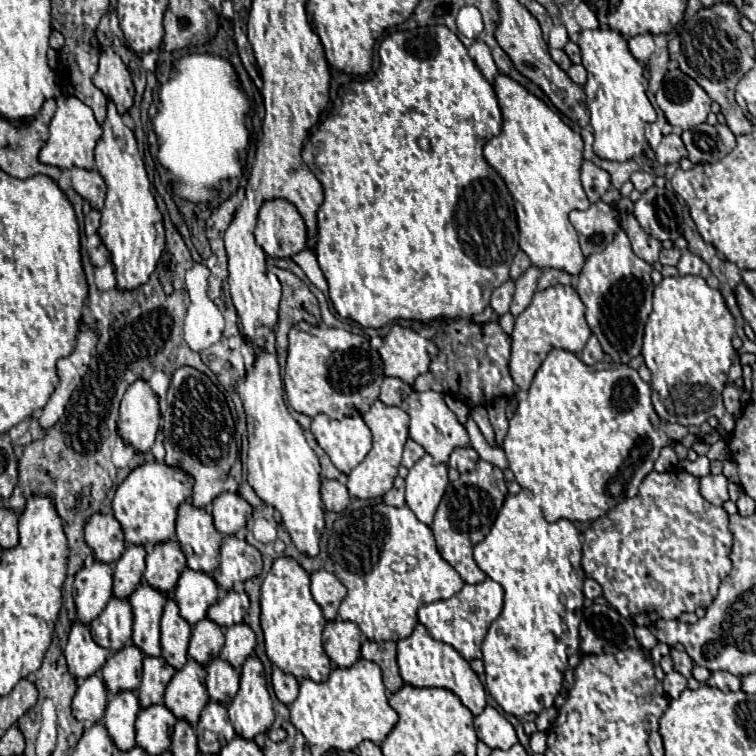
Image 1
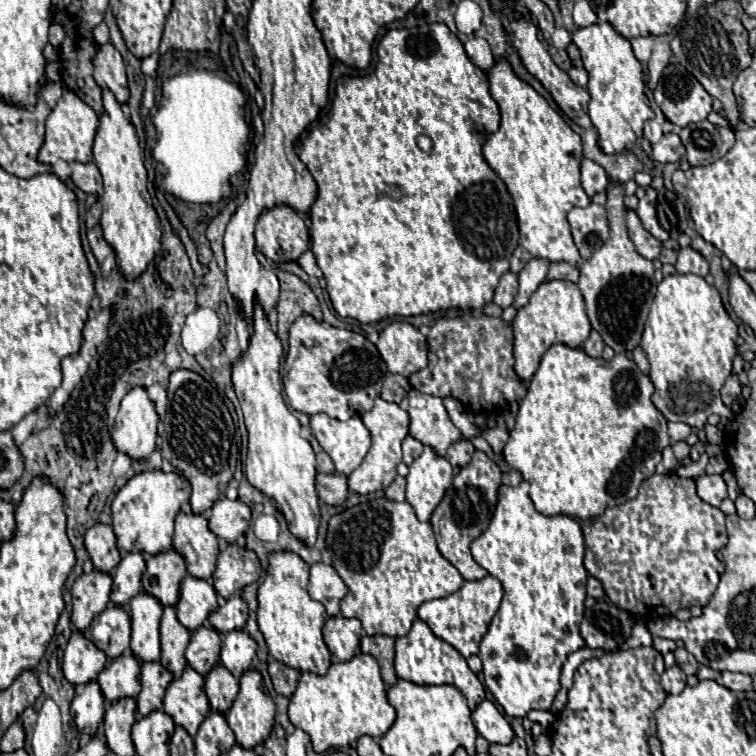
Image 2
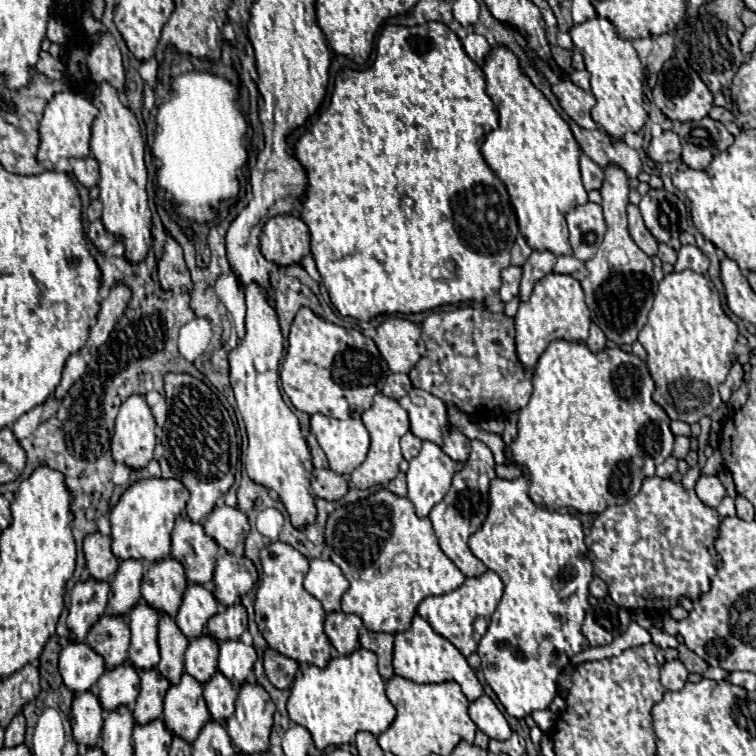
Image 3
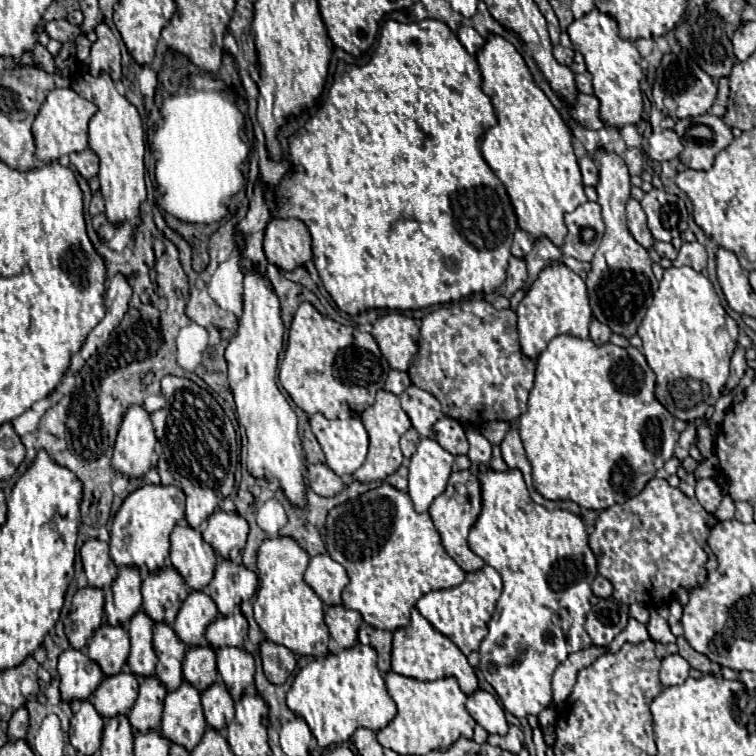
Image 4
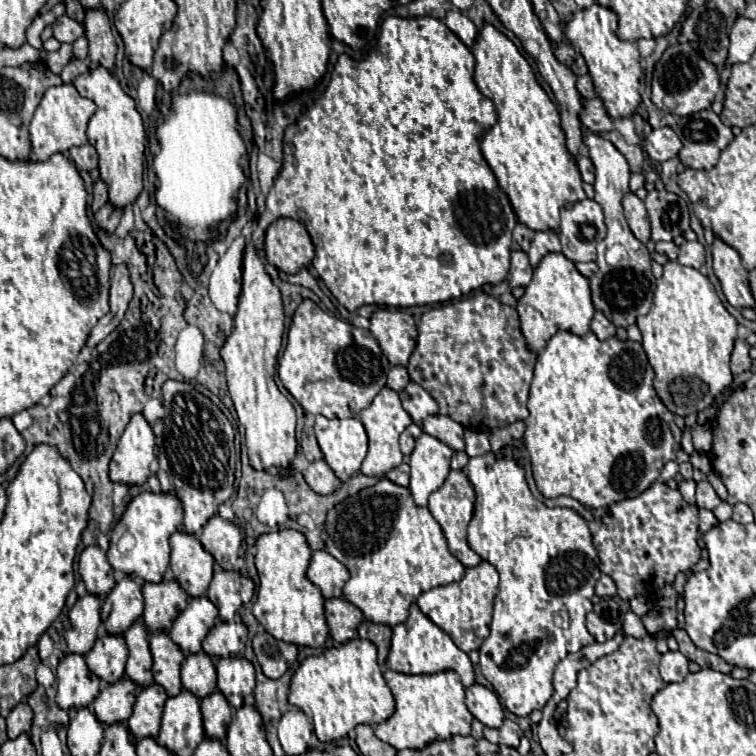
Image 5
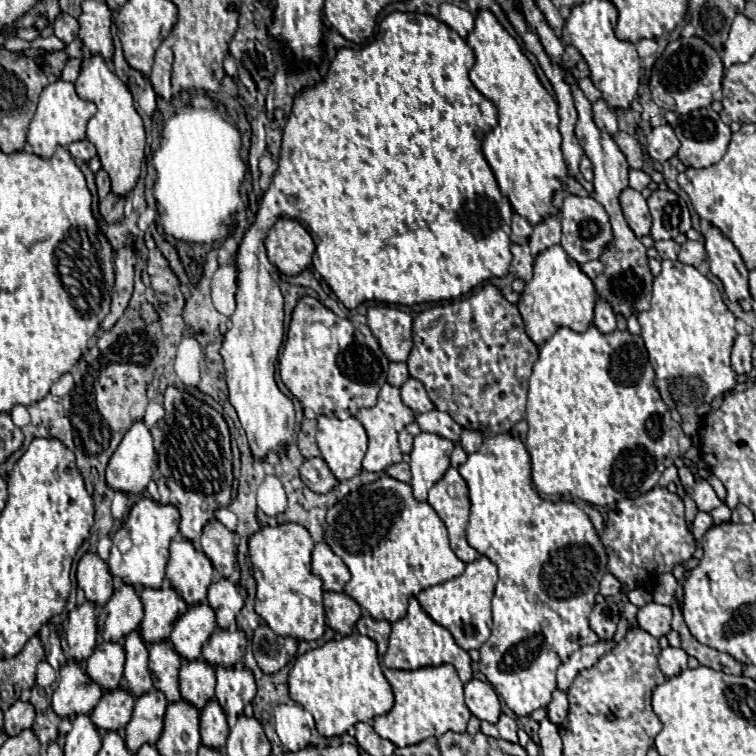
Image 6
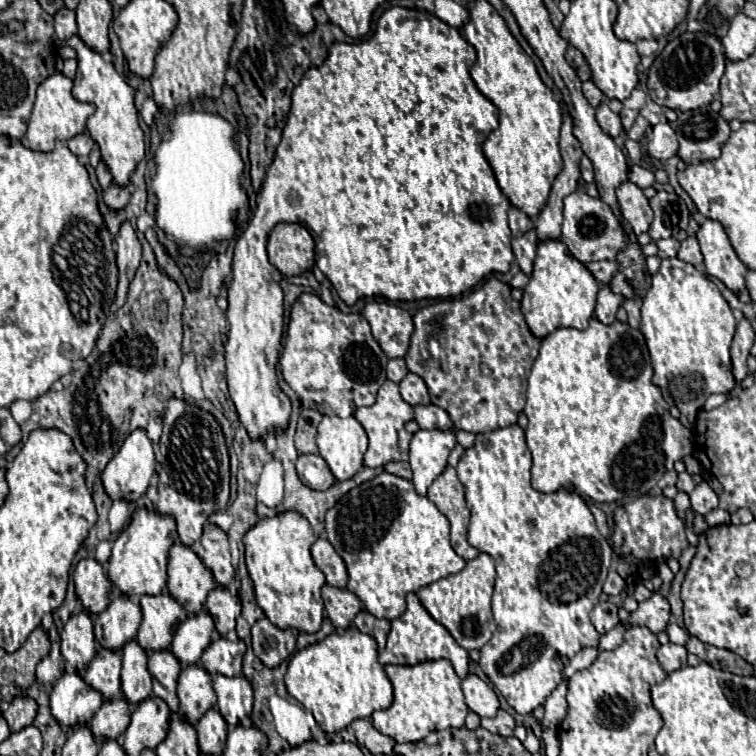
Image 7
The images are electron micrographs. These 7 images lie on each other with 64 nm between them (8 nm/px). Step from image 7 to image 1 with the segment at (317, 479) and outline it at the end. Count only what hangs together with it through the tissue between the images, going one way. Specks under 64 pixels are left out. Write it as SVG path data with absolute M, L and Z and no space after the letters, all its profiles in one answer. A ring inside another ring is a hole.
M322 478L322 488L320 488L322 500L328 510L342 512L350 504L350 494L348 488L342 480L326 480Z

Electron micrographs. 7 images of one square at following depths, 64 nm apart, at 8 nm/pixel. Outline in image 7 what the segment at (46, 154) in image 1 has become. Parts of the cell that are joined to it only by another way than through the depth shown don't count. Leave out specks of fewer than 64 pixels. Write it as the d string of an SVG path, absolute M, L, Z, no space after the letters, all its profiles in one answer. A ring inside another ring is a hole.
M54 72L36 90L36 100L34 100L34 108L32 108L32 114L28 120L28 130L26 130L26 146L30 150L50 152L58 138L68 140L68 138L84 132L86 120L92 112L94 112L92 104L78 102L72 96L72 80L68 76L64 76L62 72Z

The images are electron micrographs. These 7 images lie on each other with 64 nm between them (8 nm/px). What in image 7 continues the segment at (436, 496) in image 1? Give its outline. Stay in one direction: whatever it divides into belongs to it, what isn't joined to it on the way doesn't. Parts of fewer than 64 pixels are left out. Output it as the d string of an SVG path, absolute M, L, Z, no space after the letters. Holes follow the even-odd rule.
M418 430L410 442L410 466L418 494L426 494L428 486L444 472L450 450L456 446L452 430Z

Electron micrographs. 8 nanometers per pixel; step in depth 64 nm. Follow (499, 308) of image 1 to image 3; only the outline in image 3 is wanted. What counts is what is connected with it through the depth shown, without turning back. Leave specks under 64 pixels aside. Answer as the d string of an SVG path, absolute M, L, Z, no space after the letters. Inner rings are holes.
M510 264L510 266L502 272L502 288L500 288L500 298L502 298L502 302L510 302L510 300L518 294L520 278L522 278L522 266Z

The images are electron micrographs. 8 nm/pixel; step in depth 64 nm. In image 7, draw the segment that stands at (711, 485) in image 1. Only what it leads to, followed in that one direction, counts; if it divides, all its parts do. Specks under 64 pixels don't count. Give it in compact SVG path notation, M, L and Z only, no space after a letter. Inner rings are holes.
M702 480L700 484L696 484L694 492L690 494L690 506L694 512L706 516L710 510L718 508L718 496L714 494L714 490Z

